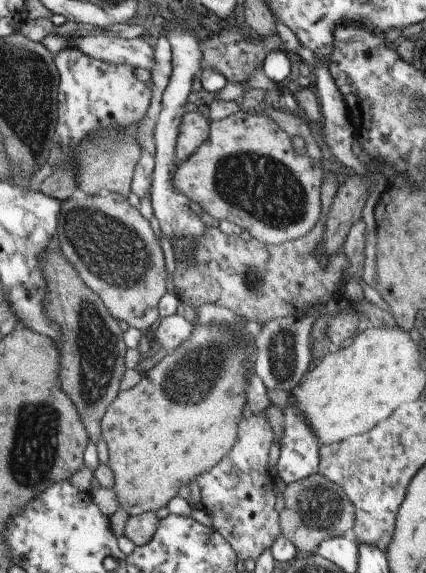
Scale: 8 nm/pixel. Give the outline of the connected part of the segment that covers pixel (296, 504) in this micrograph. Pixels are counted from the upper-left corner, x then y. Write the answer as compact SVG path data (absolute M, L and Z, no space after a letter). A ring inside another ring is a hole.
M316 471L287 485L283 493L285 505L279 512L279 526L284 534L296 546L299 555L314 554L317 545L326 538L343 536L355 524L355 507L346 492L332 480Z

